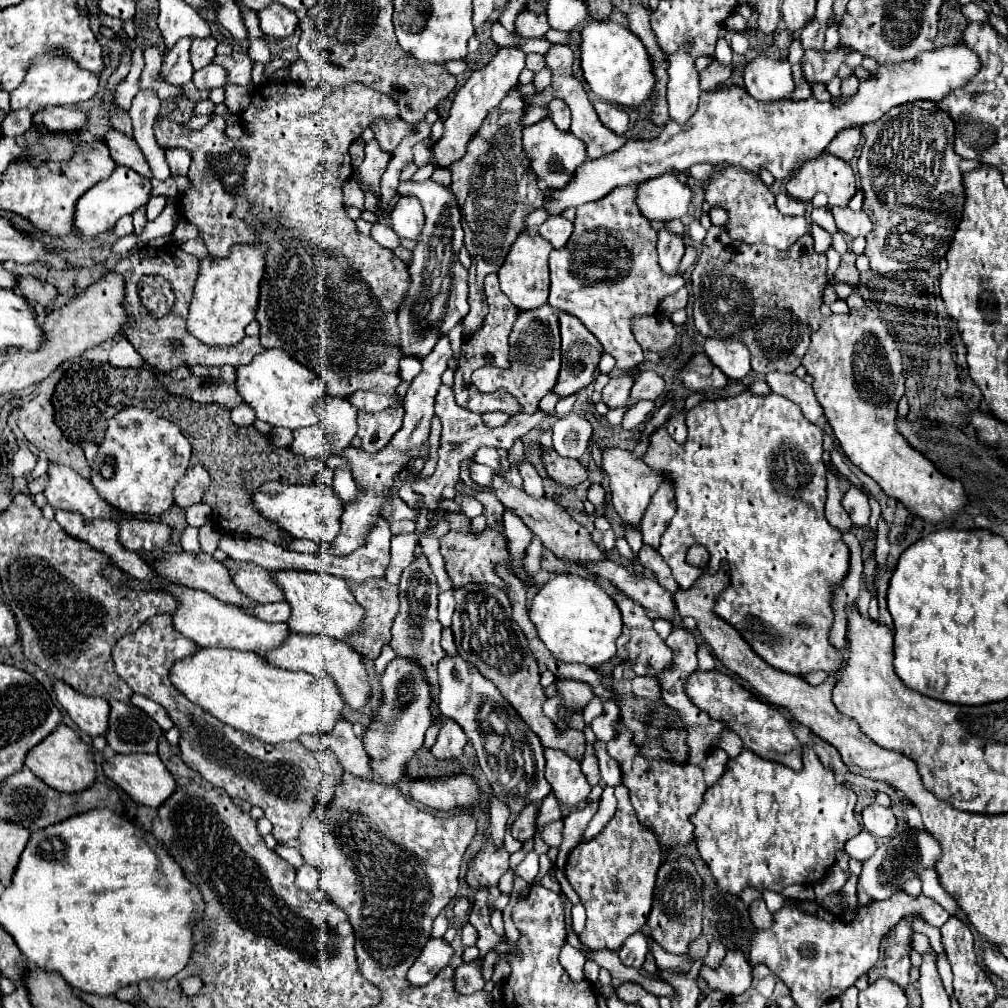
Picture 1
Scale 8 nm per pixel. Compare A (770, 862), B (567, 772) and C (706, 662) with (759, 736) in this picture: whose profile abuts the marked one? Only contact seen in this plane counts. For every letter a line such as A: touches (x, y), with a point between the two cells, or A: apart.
A: touches (777, 761)
B: apart
C: touches (706, 671)

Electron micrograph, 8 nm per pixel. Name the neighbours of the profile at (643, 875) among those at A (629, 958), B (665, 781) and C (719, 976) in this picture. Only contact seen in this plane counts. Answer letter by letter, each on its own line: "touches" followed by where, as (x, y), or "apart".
A: touches (629, 937)
B: touches (639, 818)
C: apart

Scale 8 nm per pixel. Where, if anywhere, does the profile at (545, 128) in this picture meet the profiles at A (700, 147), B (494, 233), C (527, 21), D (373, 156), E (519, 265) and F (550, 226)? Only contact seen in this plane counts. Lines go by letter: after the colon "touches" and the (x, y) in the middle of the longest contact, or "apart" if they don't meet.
A: touches (571, 179)
B: touches (526, 154)
C: apart
D: apart
E: apart
F: apart

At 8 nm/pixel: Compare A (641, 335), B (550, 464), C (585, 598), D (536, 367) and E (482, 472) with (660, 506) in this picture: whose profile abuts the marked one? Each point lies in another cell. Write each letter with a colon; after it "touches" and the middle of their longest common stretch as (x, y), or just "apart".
A: apart
B: apart
C: apart
D: apart
E: apart

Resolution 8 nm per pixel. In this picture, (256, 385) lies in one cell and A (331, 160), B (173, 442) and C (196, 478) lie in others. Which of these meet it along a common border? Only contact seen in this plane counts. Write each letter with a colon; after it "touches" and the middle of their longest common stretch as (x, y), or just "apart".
A: touches (301, 364)
B: apart
C: apart

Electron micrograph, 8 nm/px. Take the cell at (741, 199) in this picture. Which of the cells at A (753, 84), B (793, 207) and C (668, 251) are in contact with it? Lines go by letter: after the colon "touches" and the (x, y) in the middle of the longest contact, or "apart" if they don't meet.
A: apart
B: touches (785, 213)
C: apart

